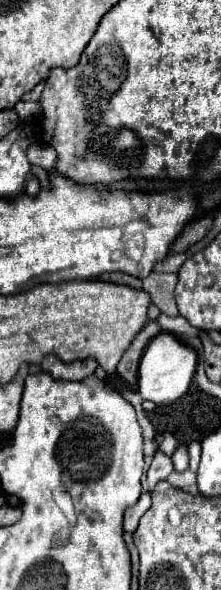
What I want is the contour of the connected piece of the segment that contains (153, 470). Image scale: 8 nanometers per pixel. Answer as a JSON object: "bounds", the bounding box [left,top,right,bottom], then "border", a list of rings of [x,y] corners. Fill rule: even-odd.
{"bounds":[147,452,173,488],"border":[[[155,452],[155,458],[153,458],[153,464],[147,472],[147,484],[149,488],[153,488],[159,480],[165,480],[169,474],[173,472],[173,462],[171,462],[171,456],[165,456],[163,452]]]}

